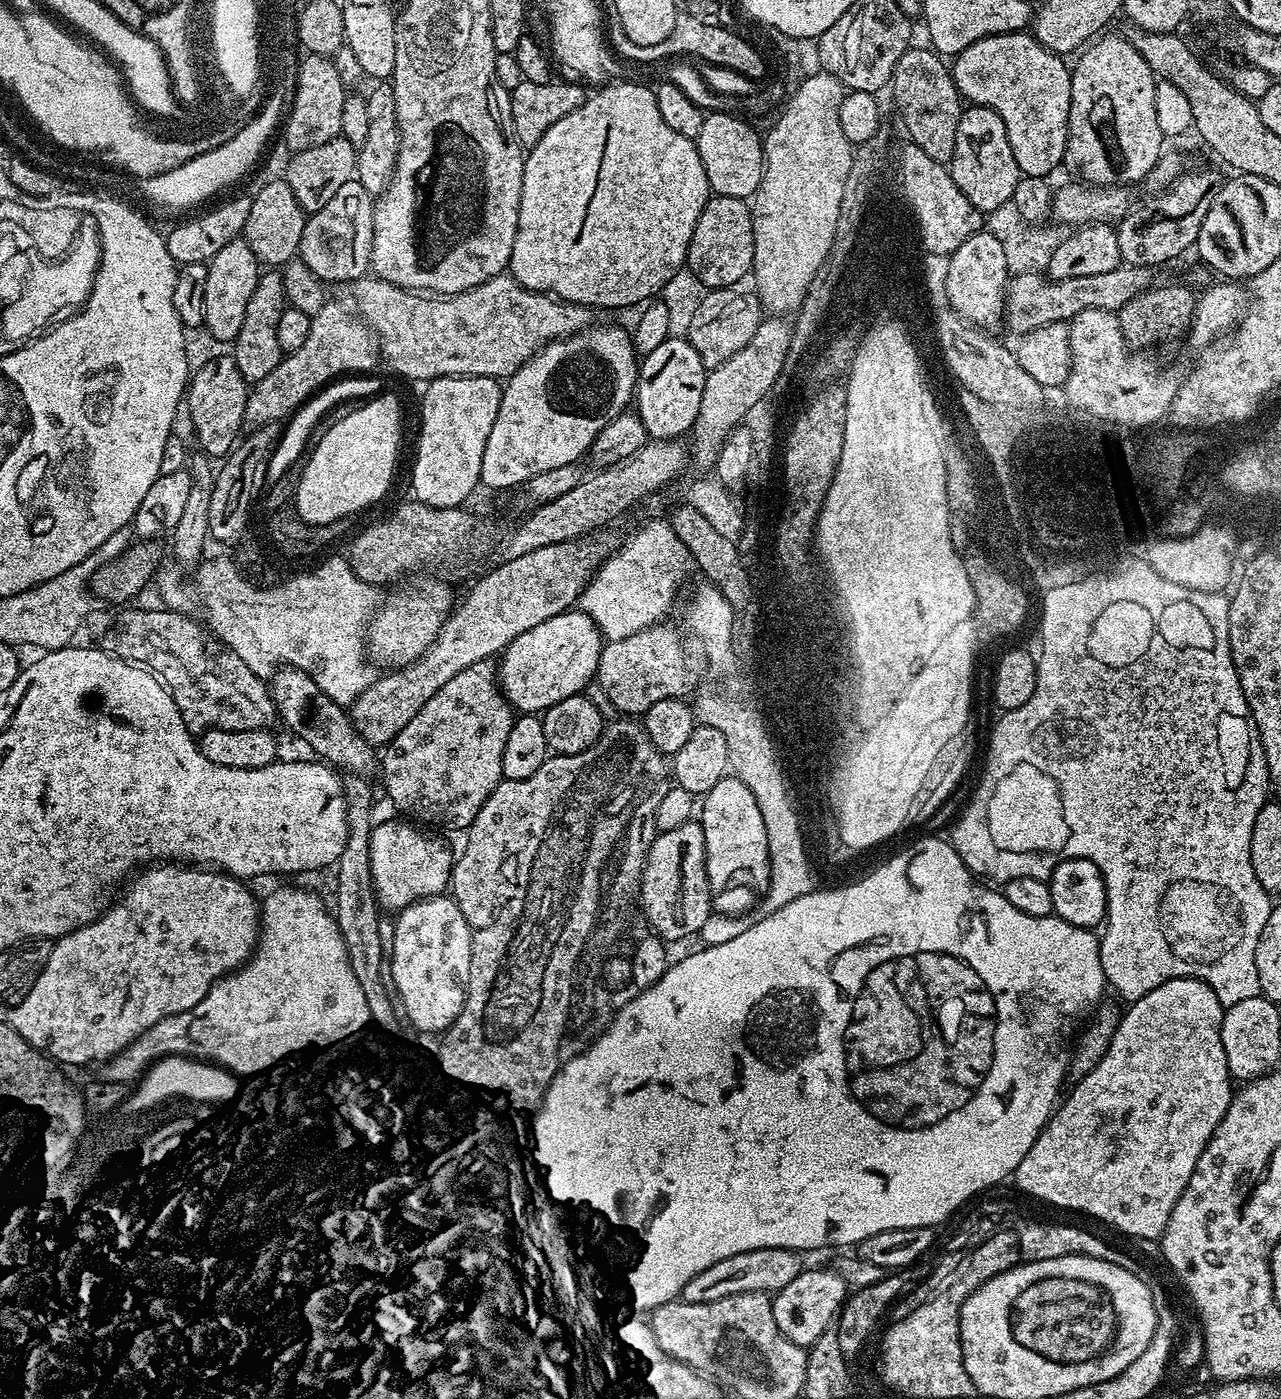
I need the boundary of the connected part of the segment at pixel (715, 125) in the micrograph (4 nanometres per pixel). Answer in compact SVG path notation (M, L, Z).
M709 111L695 140L706 170L708 187L715 195L748 200L755 196L764 173L764 141L747 119L731 112Z

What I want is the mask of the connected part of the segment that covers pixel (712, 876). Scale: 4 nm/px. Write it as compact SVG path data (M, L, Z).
M726 775L710 791L703 793L704 809L699 809L698 823L704 831L706 842L706 874L710 886L719 890L714 896L714 908L720 914L744 914L748 907L761 899L768 887L770 878L770 862L768 861L768 843L766 842L766 822L762 822L762 810L758 810L758 802L754 802L754 794L750 794L750 786L734 775Z

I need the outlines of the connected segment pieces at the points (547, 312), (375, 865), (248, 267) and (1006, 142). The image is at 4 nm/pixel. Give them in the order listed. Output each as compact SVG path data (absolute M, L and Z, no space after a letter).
M511 274L495 276L468 292L459 292L453 296L421 294L371 275L350 281L346 292L350 299L356 300L357 313L372 312L370 327L386 349L389 366L398 375L421 382L437 380L439 376L507 378L516 373L539 348L545 348L552 340L562 340L589 327L594 316L593 309L583 304L569 304L568 301L558 300L551 294L532 292L522 287Z
M388 820L373 827L369 846L369 877L377 903L386 911L399 912L408 904L430 896L441 895L451 883L454 854L440 839L422 832L409 821Z
M243 238L222 246L222 250L218 250L218 254L214 254L214 258L207 265L204 328L216 340L235 341L238 330L242 330L242 318L246 318L246 305L250 303L250 294L254 294L254 286L258 286L261 265L254 250L250 250Z
M968 106L963 109L958 122L956 149L950 161L950 171L958 190L970 198L981 214L996 212L1012 199L1022 175L1018 162L1014 162L1014 150L1010 150L1010 138L1006 138L1006 122L989 108Z

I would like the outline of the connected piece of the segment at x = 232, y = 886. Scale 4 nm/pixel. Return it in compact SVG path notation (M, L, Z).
M156 862L137 871L127 881L127 884L128 889L125 890L124 897L113 908L112 905L105 907L96 919L88 924L83 924L81 928L67 932L66 935L59 937L53 943L56 945L52 949L47 949L44 957L44 968L38 974L34 986L30 986L30 990L25 996L19 997L18 1003L15 1005L17 1008L13 1010L12 1017L10 1017L12 1029L31 1048L38 1049L41 1054L61 1065L92 1064L95 1060L107 1062L111 1056L118 1054L126 1046L130 1046L143 1032L150 1030L150 1026L162 1022L162 1018L182 1014L190 1011L194 1006L198 1006L198 1002L202 1002L202 998L206 998L206 994L218 980L242 967L256 950L262 931L260 926L261 905L258 900L252 897L252 892L244 885L247 883L243 879L230 876L227 872L213 870L208 866L189 866L184 862Z

